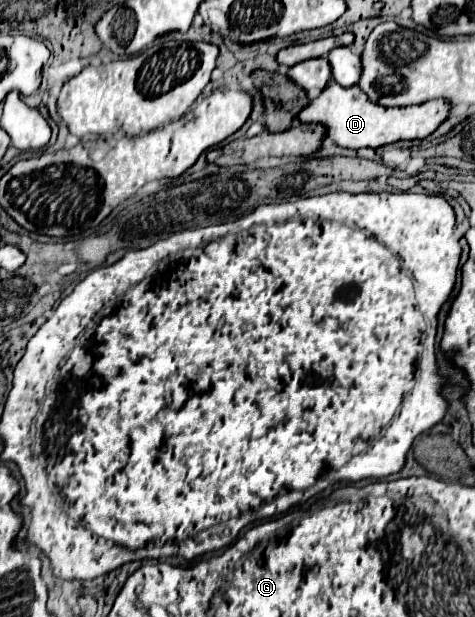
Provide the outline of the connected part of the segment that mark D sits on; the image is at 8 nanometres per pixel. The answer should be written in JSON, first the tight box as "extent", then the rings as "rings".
{"extent":[296,83,450,149],"rings":[[[328,83],[324,91],[298,113],[296,119],[300,123],[324,125],[326,139],[334,141],[338,147],[360,149],[360,147],[380,147],[404,139],[424,139],[448,117],[448,113],[450,107],[442,99],[410,107],[382,107],[370,103],[358,87],[340,87],[338,83]]]}

